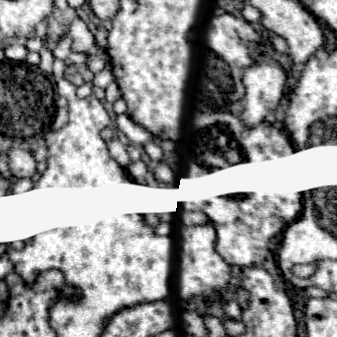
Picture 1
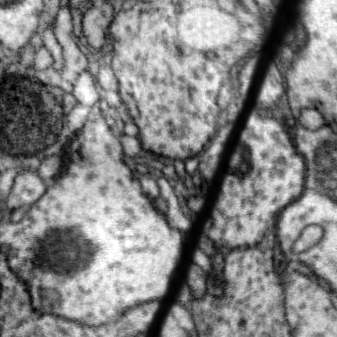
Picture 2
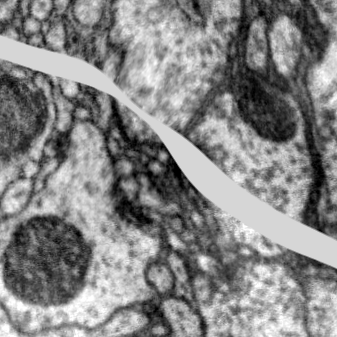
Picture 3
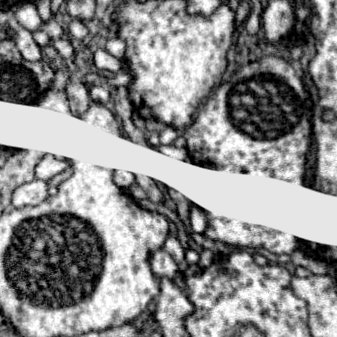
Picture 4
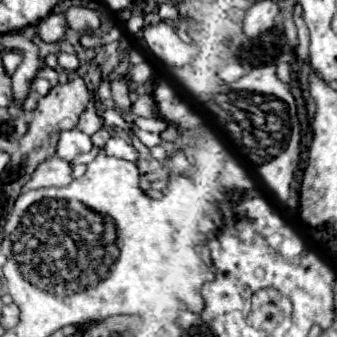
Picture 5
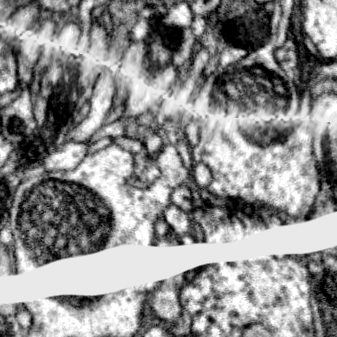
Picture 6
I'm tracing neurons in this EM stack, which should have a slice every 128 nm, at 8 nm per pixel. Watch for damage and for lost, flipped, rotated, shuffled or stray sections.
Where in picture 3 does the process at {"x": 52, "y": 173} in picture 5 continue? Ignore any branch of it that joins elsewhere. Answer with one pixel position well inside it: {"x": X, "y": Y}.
{"x": 17, "y": 197}

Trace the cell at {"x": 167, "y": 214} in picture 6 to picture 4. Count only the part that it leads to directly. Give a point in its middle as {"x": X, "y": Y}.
{"x": 163, "y": 265}

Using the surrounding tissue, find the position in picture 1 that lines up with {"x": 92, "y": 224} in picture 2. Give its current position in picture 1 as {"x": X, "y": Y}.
{"x": 89, "y": 235}

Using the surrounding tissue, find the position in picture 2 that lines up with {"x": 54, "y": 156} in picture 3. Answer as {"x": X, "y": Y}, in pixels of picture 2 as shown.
{"x": 78, "y": 155}

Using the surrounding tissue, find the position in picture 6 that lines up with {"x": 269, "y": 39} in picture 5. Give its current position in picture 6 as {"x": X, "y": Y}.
{"x": 273, "y": 24}

